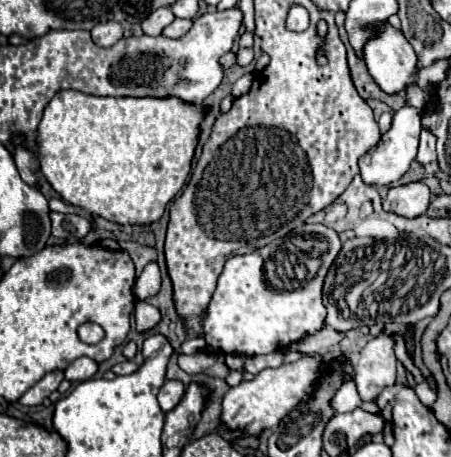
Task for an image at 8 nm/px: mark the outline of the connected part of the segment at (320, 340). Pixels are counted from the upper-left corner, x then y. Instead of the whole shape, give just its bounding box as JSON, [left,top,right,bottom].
[288,327,342,355]

